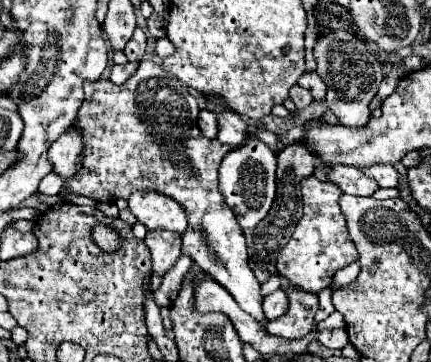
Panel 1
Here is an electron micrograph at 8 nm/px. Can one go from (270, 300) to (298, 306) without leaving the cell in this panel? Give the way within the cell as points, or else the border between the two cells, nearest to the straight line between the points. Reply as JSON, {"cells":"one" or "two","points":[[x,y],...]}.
{"cells":"two","points":[[268,321],[278,319],[279,317],[281,317],[281,315],[284,315],[287,312],[287,309],[289,308],[289,300],[286,293]]}

